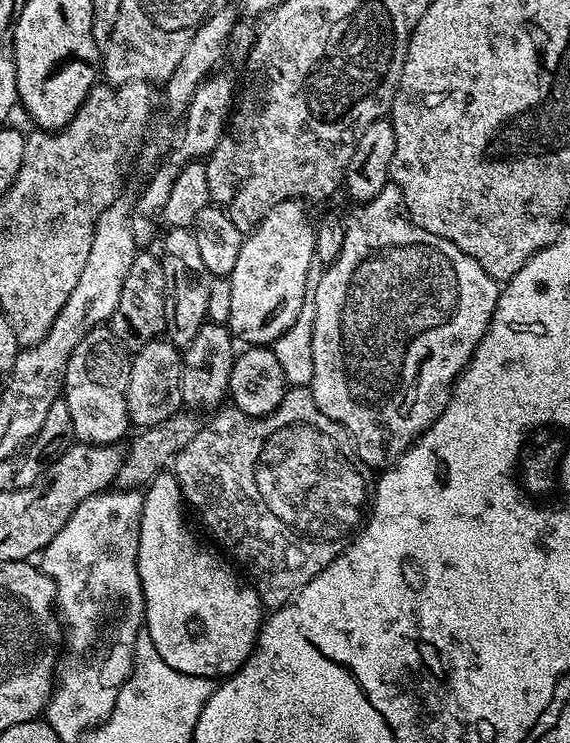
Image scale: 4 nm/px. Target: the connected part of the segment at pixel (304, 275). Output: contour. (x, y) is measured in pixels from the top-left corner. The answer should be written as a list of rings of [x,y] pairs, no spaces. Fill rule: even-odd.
[[[287,200],[274,206],[272,214],[268,215],[258,227],[254,228],[242,241],[238,259],[231,271],[229,280],[232,290],[230,318],[227,325],[229,332],[237,341],[250,346],[270,346],[281,334],[294,324],[298,313],[309,291],[310,266],[313,267],[315,252],[313,250],[315,231],[309,224],[309,205],[304,200]]]

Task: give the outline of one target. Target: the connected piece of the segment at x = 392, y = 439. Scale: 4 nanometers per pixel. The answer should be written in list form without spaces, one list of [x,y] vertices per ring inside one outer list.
[[[389,182],[376,197],[372,200],[367,200],[365,204],[359,205],[355,210],[357,212],[354,213],[352,217],[347,217],[344,226],[344,237],[342,238],[342,250],[338,254],[338,258],[321,271],[324,273],[321,274],[320,281],[318,281],[317,284],[315,281],[314,284],[314,310],[316,311],[316,317],[314,318],[314,378],[312,379],[310,387],[312,389],[314,402],[318,402],[318,410],[322,410],[322,414],[326,414],[326,418],[338,422],[348,431],[348,435],[351,436],[353,444],[356,445],[358,458],[362,458],[362,462],[365,466],[373,470],[383,470],[395,464],[396,461],[399,460],[400,455],[402,455],[403,452],[438,419],[442,414],[442,410],[446,410],[448,399],[452,396],[452,385],[455,384],[457,378],[460,377],[460,373],[467,368],[469,360],[471,360],[473,354],[476,352],[476,348],[480,344],[480,340],[486,334],[488,323],[492,321],[492,315],[494,314],[496,303],[500,297],[500,288],[498,287],[497,281],[492,280],[490,274],[486,274],[486,270],[482,270],[482,266],[478,266],[478,262],[474,262],[474,258],[470,258],[462,250],[458,250],[458,246],[454,246],[454,242],[450,242],[446,238],[438,238],[438,234],[430,234],[430,230],[422,230],[422,226],[418,226],[415,222],[409,220],[404,211],[402,190],[398,190],[396,184]]]

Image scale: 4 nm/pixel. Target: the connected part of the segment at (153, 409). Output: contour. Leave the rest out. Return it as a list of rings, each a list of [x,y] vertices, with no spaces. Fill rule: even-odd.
[[[157,338],[146,342],[146,346],[135,349],[130,360],[130,382],[126,386],[126,410],[129,421],[137,429],[153,428],[158,422],[181,411],[184,399],[180,379],[184,373],[181,349],[175,348],[171,340]]]

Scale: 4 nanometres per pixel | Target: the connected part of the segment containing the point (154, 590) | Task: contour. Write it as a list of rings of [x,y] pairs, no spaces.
[[[171,471],[158,473],[146,485],[143,493],[142,526],[138,538],[138,574],[144,591],[146,634],[154,642],[158,654],[162,654],[162,662],[166,662],[166,666],[174,666],[174,670],[182,674],[227,678],[239,670],[256,649],[256,639],[262,623],[260,595],[251,583],[243,579],[240,581],[236,577],[237,569],[227,559],[219,560],[210,549],[203,548],[196,541],[195,534],[184,521],[186,501],[180,491],[180,483]]]

